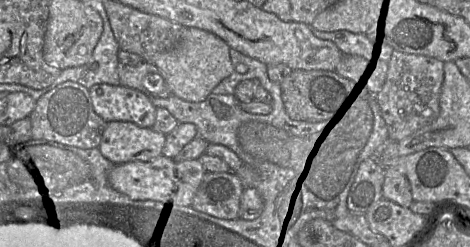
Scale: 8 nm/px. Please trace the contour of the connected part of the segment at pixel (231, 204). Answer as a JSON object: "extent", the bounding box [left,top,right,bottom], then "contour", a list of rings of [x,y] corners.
{"extent":[192,171,244,219],"contour":[[[207,171],[194,196],[192,207],[222,219],[240,217],[244,183],[233,171]]]}

